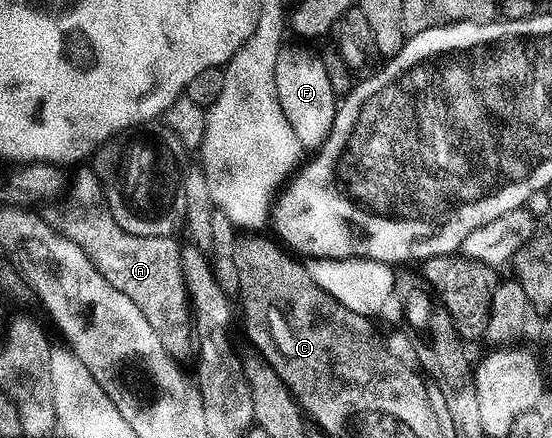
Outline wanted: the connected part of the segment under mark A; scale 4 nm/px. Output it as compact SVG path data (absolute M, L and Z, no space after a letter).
M83 167L73 176L63 217L57 221L59 231L77 242L100 274L110 284L117 286L121 294L128 296L141 314L145 314L149 326L157 330L157 338L161 338L161 346L165 346L169 355L176 358L187 356L190 352L192 355L193 309L183 273L181 244L178 244L175 236L138 236L121 230L107 203L103 185L90 167Z

